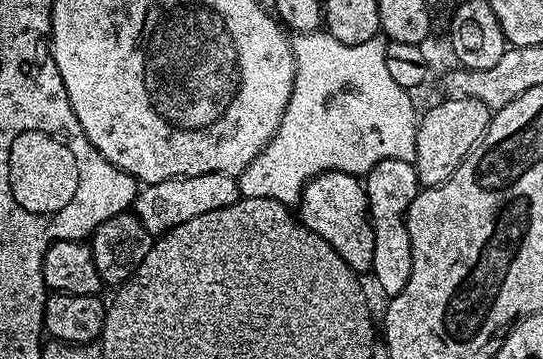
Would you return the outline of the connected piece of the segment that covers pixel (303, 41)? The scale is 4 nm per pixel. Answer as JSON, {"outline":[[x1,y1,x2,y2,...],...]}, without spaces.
{"outline":[[312,32,294,33,291,41,293,44,293,63,295,64,293,91,287,100,281,123,275,134,271,136,271,140,261,149,259,156,255,156,255,160,251,160,251,164,247,164,247,168,243,173,236,175,242,198,266,198,293,208,300,203,301,193,304,192,306,184,315,176,319,176,328,170,338,170,339,172,364,176,368,174,371,168,375,168,375,164,379,164,383,160,407,160,413,163,415,160,415,140,417,139,419,110,413,107,414,95,408,90,399,88,399,84,395,84,395,79,391,77,391,72,387,69,386,39,378,36,371,40,363,40,363,44,343,44,343,40,335,40,335,36,331,36,328,32]]}

